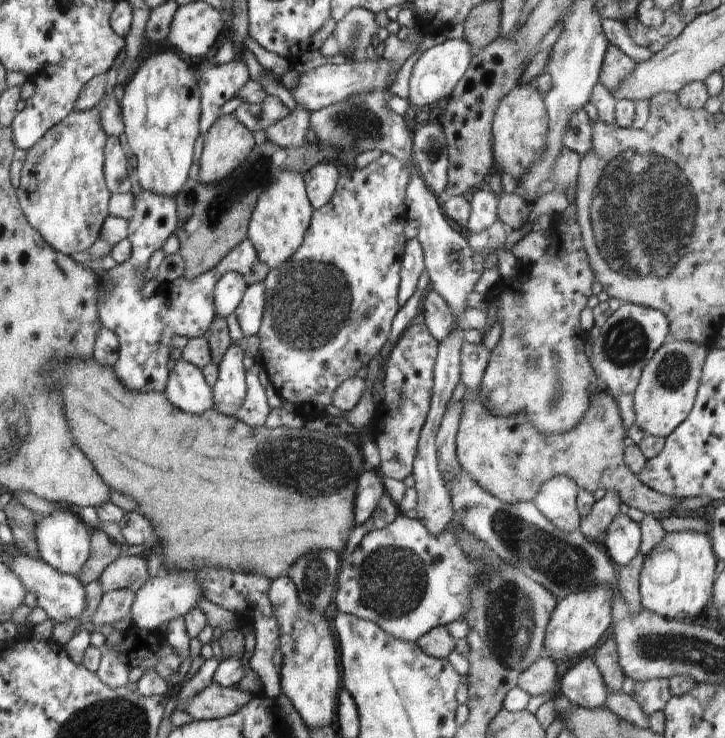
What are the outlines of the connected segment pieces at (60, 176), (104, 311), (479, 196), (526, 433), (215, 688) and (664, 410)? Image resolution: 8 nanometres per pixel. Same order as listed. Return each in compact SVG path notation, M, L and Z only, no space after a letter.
M97 106L90 111L71 111L67 119L50 128L45 137L28 150L20 176L20 187L16 190L20 198L22 213L28 222L44 238L47 245L68 257L87 251L99 238L102 224L108 216L107 207L111 193L104 177L104 146L107 135L99 124Z
M145 189L134 195L133 200L132 217L127 221L131 256L126 263L106 272L108 281L112 279L115 282L115 288L107 295L107 300L98 305L97 312L101 326L114 332L119 342L119 357L113 366L113 373L120 384L129 391L162 393L169 377L166 364L173 348L171 338L180 335L189 339L204 337L215 318L212 294L216 282L224 274L236 272L248 286L256 285L268 279L270 268L258 259L252 242L246 238L209 272L192 281L182 276L145 299L141 294L146 283L143 274L149 266L150 257L163 248L177 228L177 205L174 197L147 192Z
M478 190L474 198L470 200L471 214L466 228L471 235L479 234L487 230L497 220L503 219L502 214L497 209L496 196L492 191Z
M478 390L477 396L463 406L455 437L455 452L460 467L469 473L472 481L504 503L533 502L542 484L554 476L563 475L574 480L579 490L588 493L593 494L598 489L615 491L621 503L642 511L644 515L661 517L673 514L673 507L683 501L682 498L668 497L651 490L630 471L624 461L625 437L617 403L611 395L601 390L585 413L584 419L573 430L560 435L542 435L522 414L494 417L485 408Z
M212 683L200 694L192 697L186 712L193 719L221 719L238 712L251 701L252 694L241 691L238 687L224 688Z
M667 340L642 370L634 392L635 424L648 435L668 437L693 408L708 347L689 341Z

